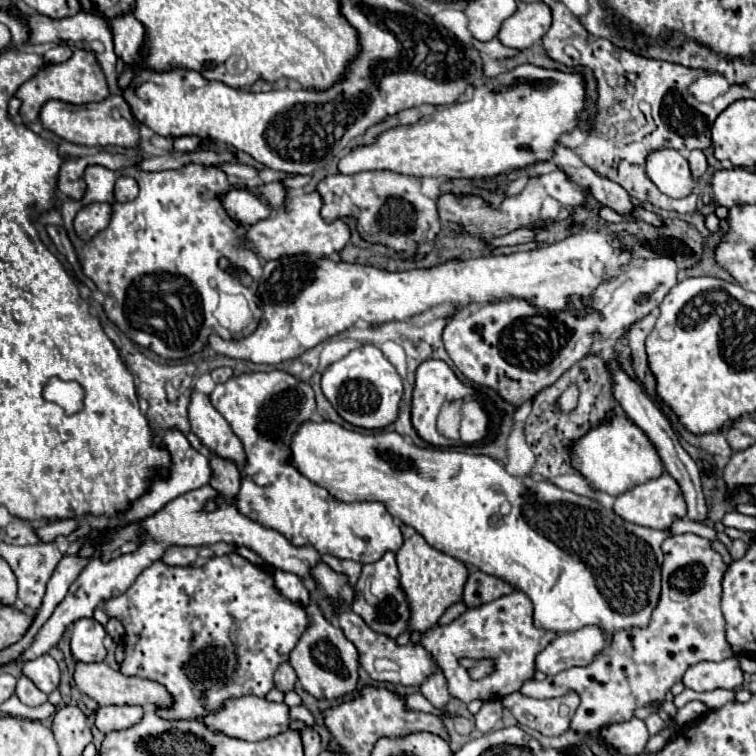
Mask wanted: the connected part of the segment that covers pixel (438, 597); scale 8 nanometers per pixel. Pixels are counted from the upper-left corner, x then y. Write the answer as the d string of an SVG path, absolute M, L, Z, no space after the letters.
M415 533L411 539L407 539L403 543L403 547L397 551L397 567L399 567L399 575L401 575L401 589L405 591L405 597L409 601L409 625L407 631L401 633L397 637L397 645L407 645L411 641L411 633L413 631L427 631L429 627L433 627L439 617L457 601L461 601L463 597L463 585L467 581L467 567L449 557L447 553L441 553L437 549L433 549L419 533Z

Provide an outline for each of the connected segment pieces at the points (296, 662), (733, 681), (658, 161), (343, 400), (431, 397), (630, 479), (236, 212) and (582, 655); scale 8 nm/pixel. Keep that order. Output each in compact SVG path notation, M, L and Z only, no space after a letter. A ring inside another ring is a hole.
M309 605L305 611L309 615L309 627L301 635L299 643L295 645L289 657L289 663L295 669L303 689L313 697L325 697L325 699L337 699L345 693L351 693L357 687L357 679L359 679L357 675L359 661L357 661L355 645L345 639L339 627L335 629L325 619L323 611L317 605ZM335 645L337 645L337 651L335 651Z
M729 657L719 663L697 663L693 665L685 677L685 687L693 691L713 691L713 689L731 689L735 691L743 683L743 671L739 667L737 657Z
M657 149L645 159L645 173L657 189L673 199L691 193L691 171L687 159L675 149Z
M363 345L347 357L331 363L321 377L321 389L333 409L351 425L361 429L383 429L397 419L403 397L403 379L393 363L375 345Z
M425 361L419 365L417 369L417 375L415 375L415 391L413 391L413 427L417 429L419 437L425 439L427 443L435 445L435 447L461 447L463 443L461 441L453 441L453 439L447 439L443 437L437 427L435 427L435 421L437 421L437 415L441 411L441 407L449 401L457 401L457 399L465 399L465 397L471 397L471 387L463 385L455 373L451 371L451 367L443 361Z
M613 415L605 425L591 429L573 447L573 465L583 473L591 487L605 491L609 495L621 495L623 491L655 479L663 473L661 459L647 439L647 435L633 425L625 415Z
M231 187L219 199L221 199L227 215L233 221L237 221L239 225L253 225L271 215L269 203L263 197L251 193L249 189Z
M595 625L577 629L573 633L561 633L553 643L549 643L547 649L543 649L537 655L537 671L543 671L547 675L557 675L559 671L571 669L571 667L585 667L597 653L603 653L609 647L611 637L597 629Z

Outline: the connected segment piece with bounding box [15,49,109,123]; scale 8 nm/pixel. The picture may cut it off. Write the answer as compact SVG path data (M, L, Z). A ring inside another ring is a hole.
M77 49L73 53L73 57L65 63L59 65L43 65L39 69L39 73L35 77L31 77L27 83L23 83L15 97L21 101L21 117L29 123L39 123L39 113L41 113L41 105L45 105L45 101L69 101L71 105L85 105L89 101L103 101L105 97L109 97L109 85L105 79L105 73L95 57L93 51L83 51Z

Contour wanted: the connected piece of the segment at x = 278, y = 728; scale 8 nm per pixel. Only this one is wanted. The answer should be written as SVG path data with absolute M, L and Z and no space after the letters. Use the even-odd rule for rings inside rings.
M243 695L237 699L225 701L225 705L217 711L211 711L201 717L203 725L209 725L213 733L223 733L227 737L243 739L243 741L261 741L267 737L275 737L289 729L289 707L285 703L271 703L261 697Z

